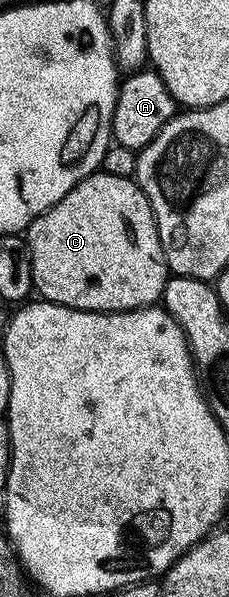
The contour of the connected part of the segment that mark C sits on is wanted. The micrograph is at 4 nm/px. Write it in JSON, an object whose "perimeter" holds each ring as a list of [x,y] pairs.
{"perimeter":[[[96,171],[25,230],[34,292],[44,301],[90,313],[146,309],[162,298],[169,270],[155,216],[134,180]]]}

